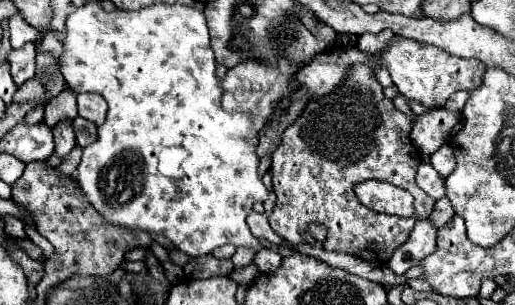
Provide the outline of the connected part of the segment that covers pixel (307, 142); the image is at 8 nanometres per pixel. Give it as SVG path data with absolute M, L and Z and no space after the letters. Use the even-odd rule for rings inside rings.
M354 65L342 89L336 89L336 93L330 93L326 97L312 99L306 105L300 119L296 119L294 125L290 125L284 131L282 143L272 153L270 173L276 193L276 207L268 217L270 227L290 243L314 243L314 237L308 233L308 229L312 225L324 225L328 231L328 237L322 243L324 249L358 255L366 261L386 263L392 257L392 253L408 241L410 231L414 229L414 221L428 217L434 209L434 199L426 195L414 179L422 159L418 155L418 149L410 145L410 125L410 119L404 113L400 113L390 99L384 97L382 85L376 81L372 71L366 65ZM368 179L388 181L400 189L406 189L414 197L414 217L402 219L398 215L376 213L364 207L354 193L354 185Z

